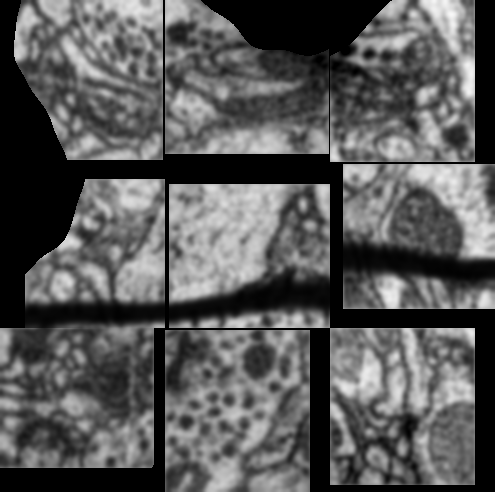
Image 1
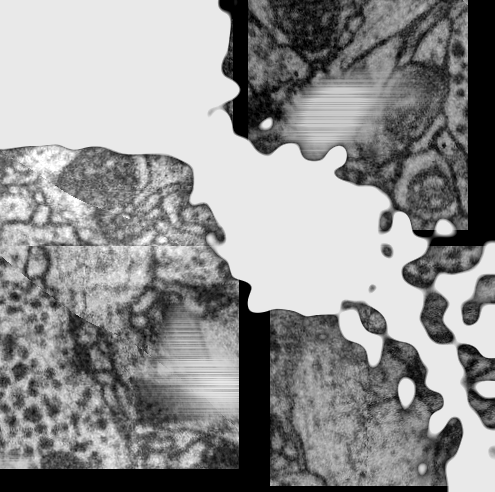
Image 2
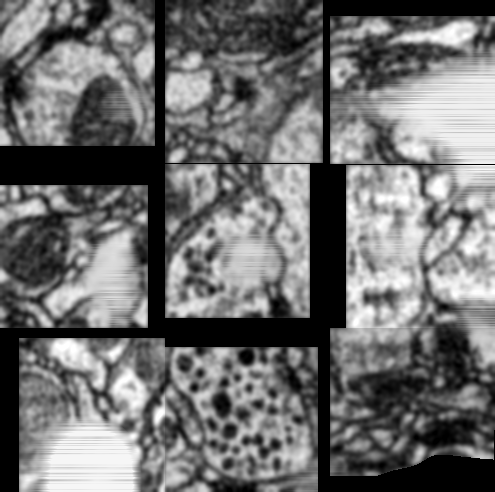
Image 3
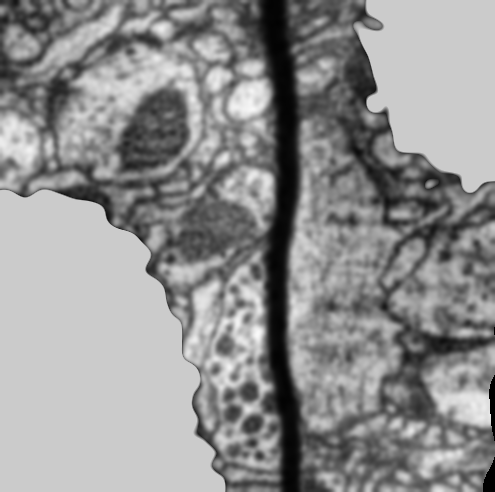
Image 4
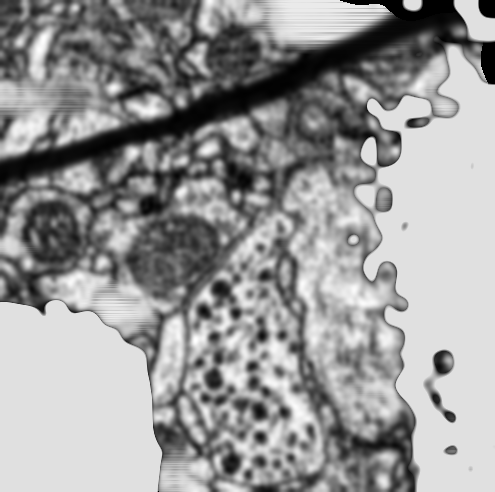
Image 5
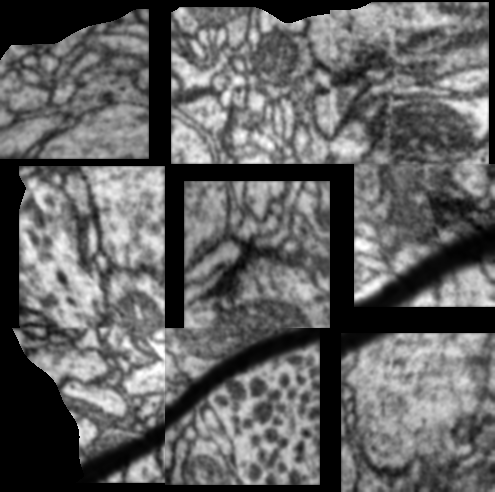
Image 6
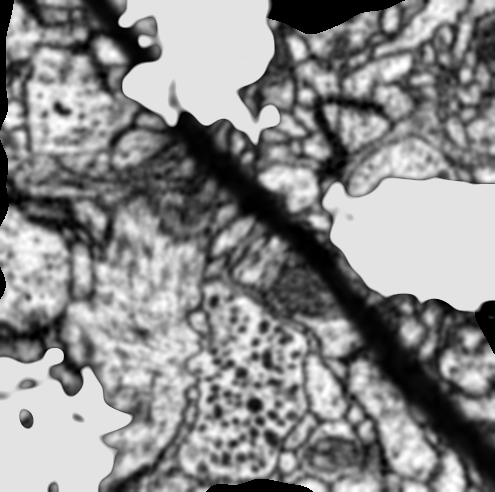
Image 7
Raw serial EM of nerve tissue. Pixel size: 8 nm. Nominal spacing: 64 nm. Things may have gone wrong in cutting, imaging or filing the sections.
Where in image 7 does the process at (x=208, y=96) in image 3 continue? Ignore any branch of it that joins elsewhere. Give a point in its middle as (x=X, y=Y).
(x=298, y=185)

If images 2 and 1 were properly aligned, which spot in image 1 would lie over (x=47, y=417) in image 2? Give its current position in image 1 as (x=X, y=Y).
(x=205, y=428)

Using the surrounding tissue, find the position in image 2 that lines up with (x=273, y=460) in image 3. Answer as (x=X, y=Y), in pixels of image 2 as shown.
(x=73, y=457)

